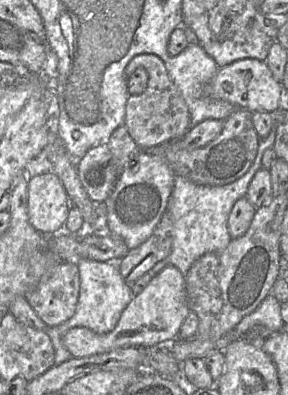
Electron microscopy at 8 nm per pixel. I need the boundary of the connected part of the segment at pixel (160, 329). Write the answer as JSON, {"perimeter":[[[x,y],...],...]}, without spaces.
{"perimeter":[[[167,266],[135,295],[123,310],[115,328],[98,334],[87,327],[73,327],[63,336],[63,343],[73,357],[87,357],[124,347],[163,347],[179,338],[180,328],[190,307],[186,291],[186,276],[175,266]]]}

